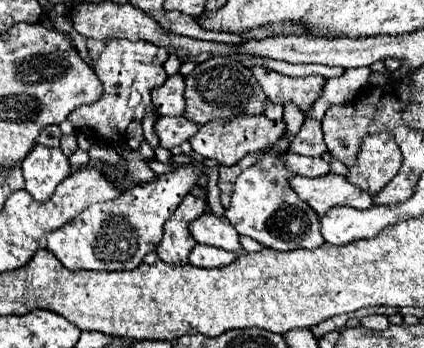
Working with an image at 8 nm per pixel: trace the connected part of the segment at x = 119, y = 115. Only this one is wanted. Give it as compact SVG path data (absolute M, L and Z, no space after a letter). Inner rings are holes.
M88 40L88 52L94 64L94 72L100 78L104 92L102 98L94 104L78 106L68 120L74 124L76 132L86 136L100 136L110 142L124 142L126 128L132 120L142 120L148 112L156 112L150 100L150 92L156 86L166 82L164 62L168 58L166 48L150 44L150 42L130 42L130 40L110 40L110 42L94 42Z

